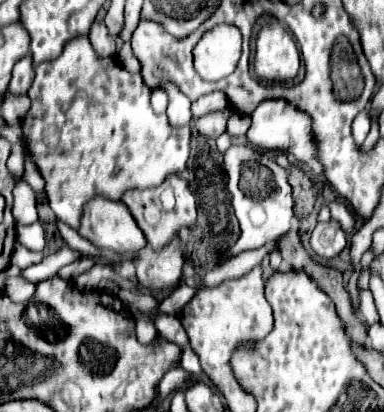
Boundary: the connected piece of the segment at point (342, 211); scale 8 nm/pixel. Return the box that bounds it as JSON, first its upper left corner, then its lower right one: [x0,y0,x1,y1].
[328,202,356,234]

